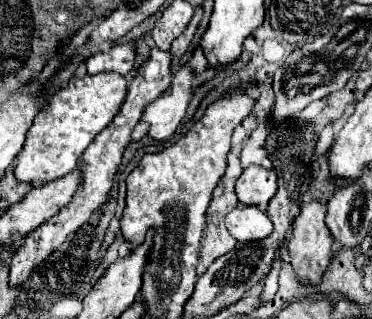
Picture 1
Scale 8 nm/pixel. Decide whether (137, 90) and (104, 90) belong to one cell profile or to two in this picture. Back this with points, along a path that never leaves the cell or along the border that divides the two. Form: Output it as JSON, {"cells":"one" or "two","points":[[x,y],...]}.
{"cells":"two","points":[[79,166],[84,150],[88,148],[92,140],[110,124],[118,113],[122,102],[125,100],[127,87],[130,78],[134,76],[134,72]]}

